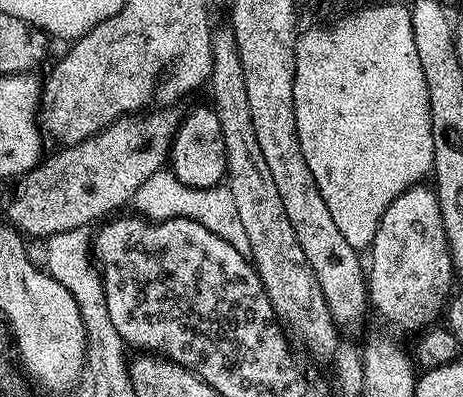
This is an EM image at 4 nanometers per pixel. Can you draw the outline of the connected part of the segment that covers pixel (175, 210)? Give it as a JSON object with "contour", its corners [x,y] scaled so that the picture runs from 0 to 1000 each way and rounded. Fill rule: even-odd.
{"contour":[[[350,431],[326,441],[317,461],[309,461],[283,504],[285,521],[302,544],[326,557],[359,557],[371,547],[402,547],[421,562],[438,562],[473,602],[499,612],[518,637],[536,640],[533,582],[525,582],[525,562],[516,562],[516,542],[508,531],[508,501],[499,501],[492,471],[456,476],[410,476],[397,466],[371,433]]]}

